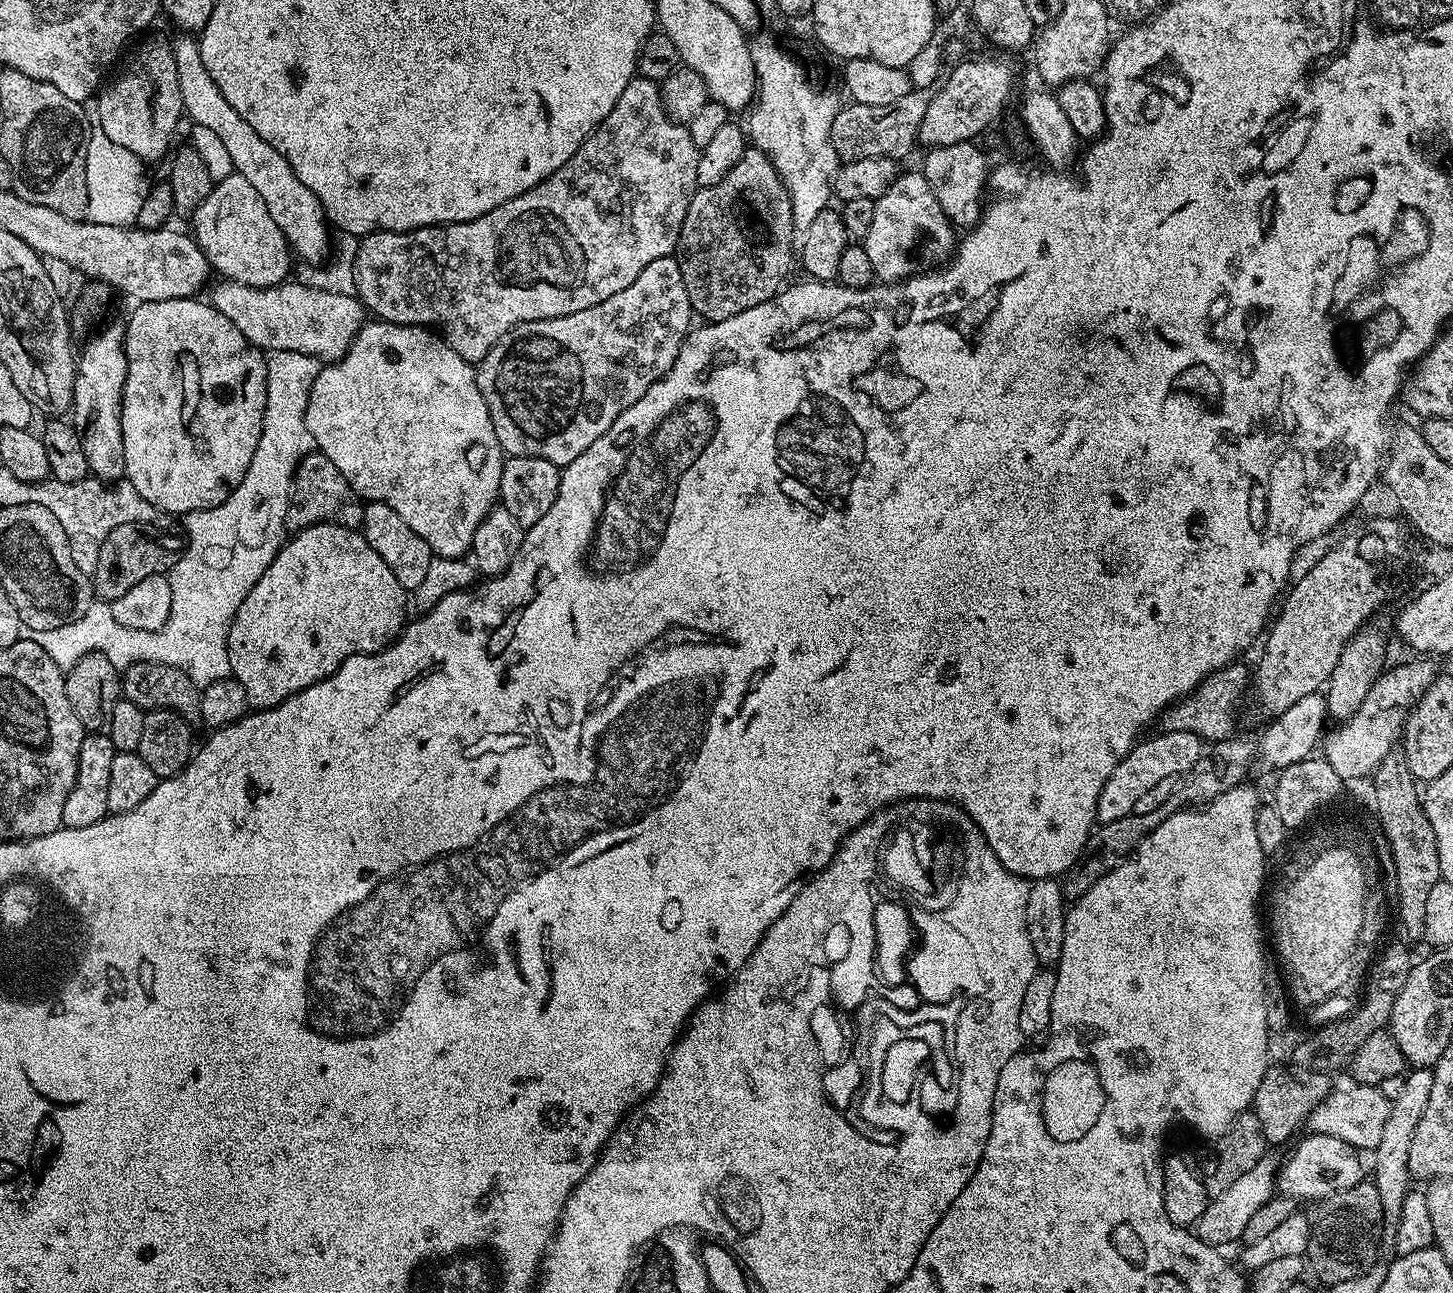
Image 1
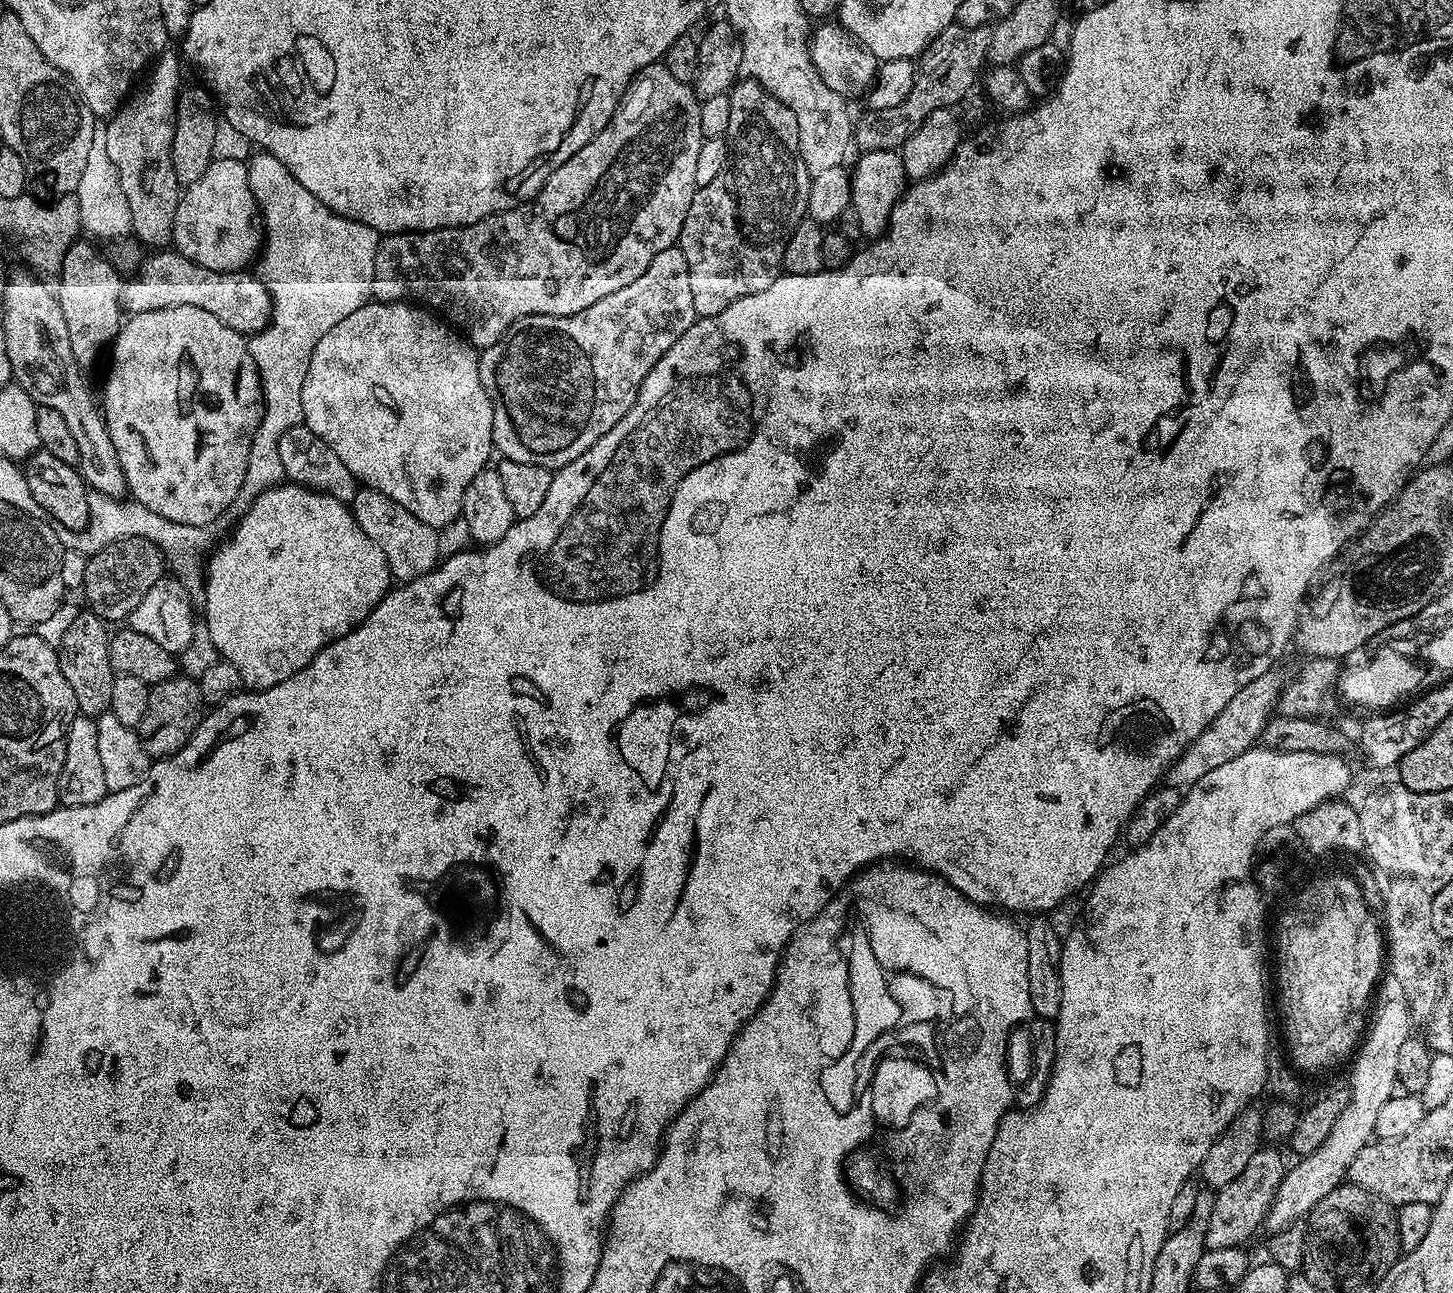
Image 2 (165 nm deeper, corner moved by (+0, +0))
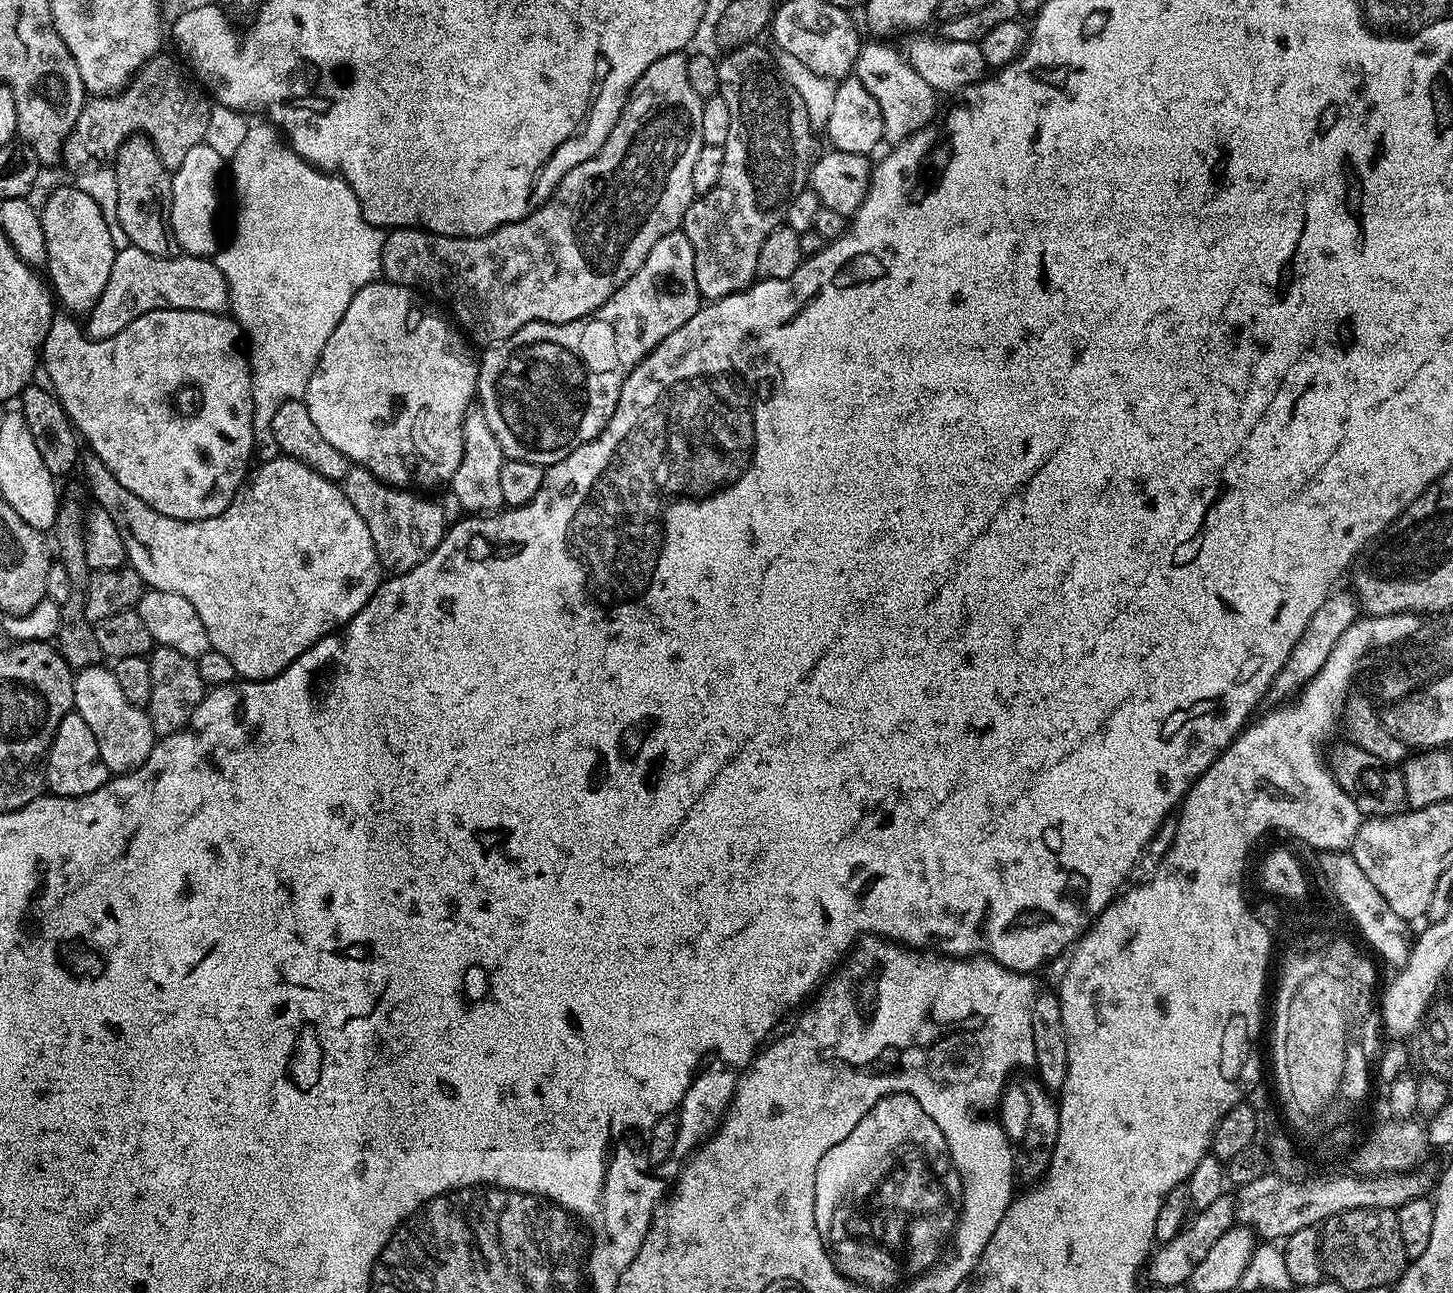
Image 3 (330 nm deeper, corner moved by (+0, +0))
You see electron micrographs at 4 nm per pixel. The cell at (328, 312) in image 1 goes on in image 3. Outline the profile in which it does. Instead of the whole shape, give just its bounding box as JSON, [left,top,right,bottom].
[87,246,230,340]

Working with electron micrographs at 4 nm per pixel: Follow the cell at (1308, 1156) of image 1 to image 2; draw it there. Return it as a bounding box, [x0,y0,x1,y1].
[1205,1150,1286,1249]

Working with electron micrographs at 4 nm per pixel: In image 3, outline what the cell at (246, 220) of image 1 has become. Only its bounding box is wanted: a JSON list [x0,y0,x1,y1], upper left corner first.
[172,143,226,258]

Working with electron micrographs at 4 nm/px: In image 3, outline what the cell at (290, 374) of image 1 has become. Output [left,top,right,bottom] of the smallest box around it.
[214,122,385,461]

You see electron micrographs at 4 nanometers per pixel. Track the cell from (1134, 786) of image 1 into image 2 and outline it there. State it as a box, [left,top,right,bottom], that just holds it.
[1166,670,1282,785]

